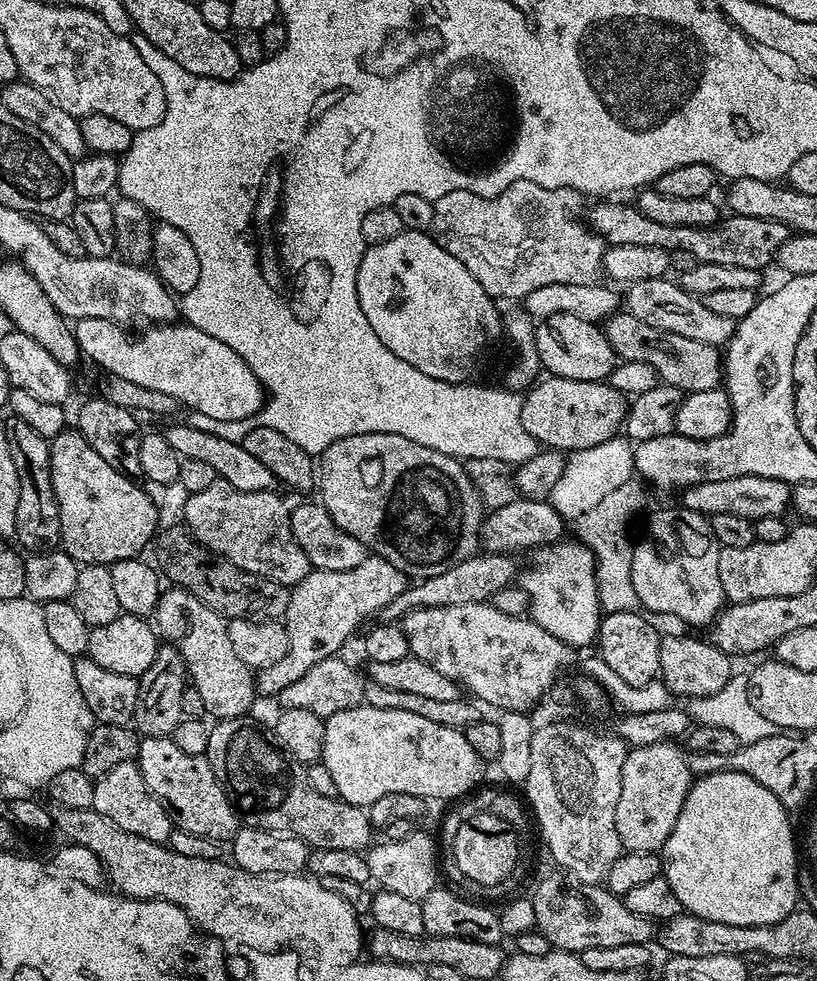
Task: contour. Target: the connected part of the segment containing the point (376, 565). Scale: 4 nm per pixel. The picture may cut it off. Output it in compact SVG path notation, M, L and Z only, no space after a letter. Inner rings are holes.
M365 555L364 561L354 570L322 570L309 572L302 582L290 591L288 609L284 611L282 623L288 635L288 653L284 658L255 673L256 691L261 697L279 697L286 686L298 682L314 662L330 658L341 651L340 647L356 632L363 620L371 621L372 615L381 613L385 606L394 602L398 594L410 587L408 573L398 570L386 558Z

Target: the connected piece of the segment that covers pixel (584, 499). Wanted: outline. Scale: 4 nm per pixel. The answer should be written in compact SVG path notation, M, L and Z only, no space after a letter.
M617 434L593 448L578 450L566 459L562 476L555 483L550 503L565 521L574 522L580 514L591 510L610 490L617 489L636 472L636 449L633 441Z

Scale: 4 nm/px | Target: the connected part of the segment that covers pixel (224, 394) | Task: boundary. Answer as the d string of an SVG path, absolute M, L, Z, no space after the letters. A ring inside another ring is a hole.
M82 318L75 321L74 331L76 341L81 353L88 356L109 376L126 378L130 382L138 382L146 390L159 390L161 394L170 394L185 409L191 410L195 415L205 416L211 420L222 422L234 422L245 420L256 416L263 408L266 399L264 385L250 370L250 366L226 342L218 342L218 338L210 338L202 330L187 322L169 322L159 326L148 326L137 336L131 336L128 330L114 320L103 320L102 318Z

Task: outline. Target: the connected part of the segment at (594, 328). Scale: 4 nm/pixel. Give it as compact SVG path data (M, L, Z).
M550 314L539 321L536 324L536 349L541 369L548 376L574 378L582 382L607 381L618 363L603 327L595 320L578 318L574 314Z

